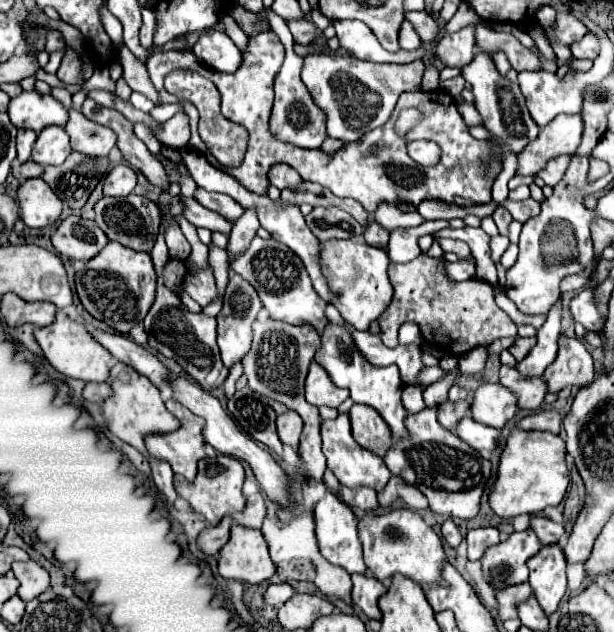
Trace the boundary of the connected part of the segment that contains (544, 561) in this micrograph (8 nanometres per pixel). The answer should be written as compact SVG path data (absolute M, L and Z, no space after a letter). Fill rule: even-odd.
M544 546L538 556L528 560L528 568L530 568L530 586L532 586L532 594L536 596L540 608L550 616L552 612L556 612L560 600L566 594L566 560L562 554L560 546Z

